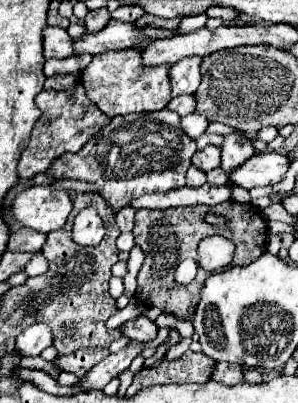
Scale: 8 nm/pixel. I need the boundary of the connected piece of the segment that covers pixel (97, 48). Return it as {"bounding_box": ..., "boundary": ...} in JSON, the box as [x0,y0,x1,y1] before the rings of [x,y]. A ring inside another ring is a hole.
{"bounding_box":[73,19,175,55],"boundary":[[[111,19],[107,23],[107,27],[103,27],[101,31],[85,33],[81,39],[73,41],[73,55],[81,55],[81,53],[97,55],[97,53],[109,51],[109,49],[121,51],[121,49],[139,47],[145,39],[149,39],[149,43],[153,43],[157,39],[167,39],[173,35],[175,35],[175,29],[165,29],[165,27],[155,27],[155,25],[137,27],[133,21],[123,23],[123,21]]]}

